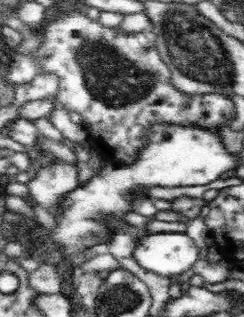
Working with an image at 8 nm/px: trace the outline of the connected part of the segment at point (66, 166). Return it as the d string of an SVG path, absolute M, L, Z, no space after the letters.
M59 160L37 171L28 183L28 191L43 209L56 215L60 211L58 201L79 185L78 178L78 166Z

